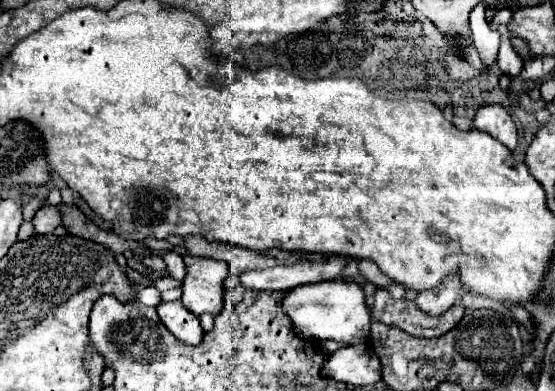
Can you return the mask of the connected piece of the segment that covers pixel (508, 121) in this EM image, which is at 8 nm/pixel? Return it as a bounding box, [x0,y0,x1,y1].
[474,104,518,150]

